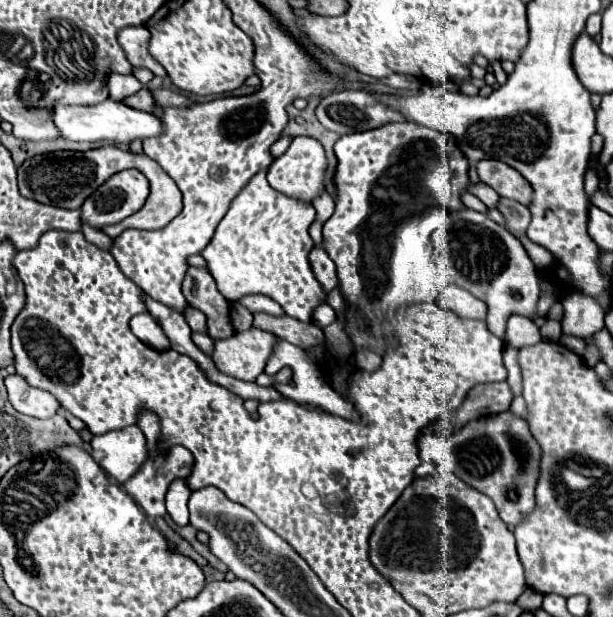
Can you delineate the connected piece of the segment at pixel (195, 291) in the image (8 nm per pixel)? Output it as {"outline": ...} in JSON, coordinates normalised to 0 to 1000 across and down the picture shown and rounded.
{"outline":[[[312,434],[299,454],[299,480],[308,496],[328,502],[338,512],[341,545],[374,548],[383,541],[377,522],[377,493],[357,473],[351,451],[341,444],[338,434]]]}

